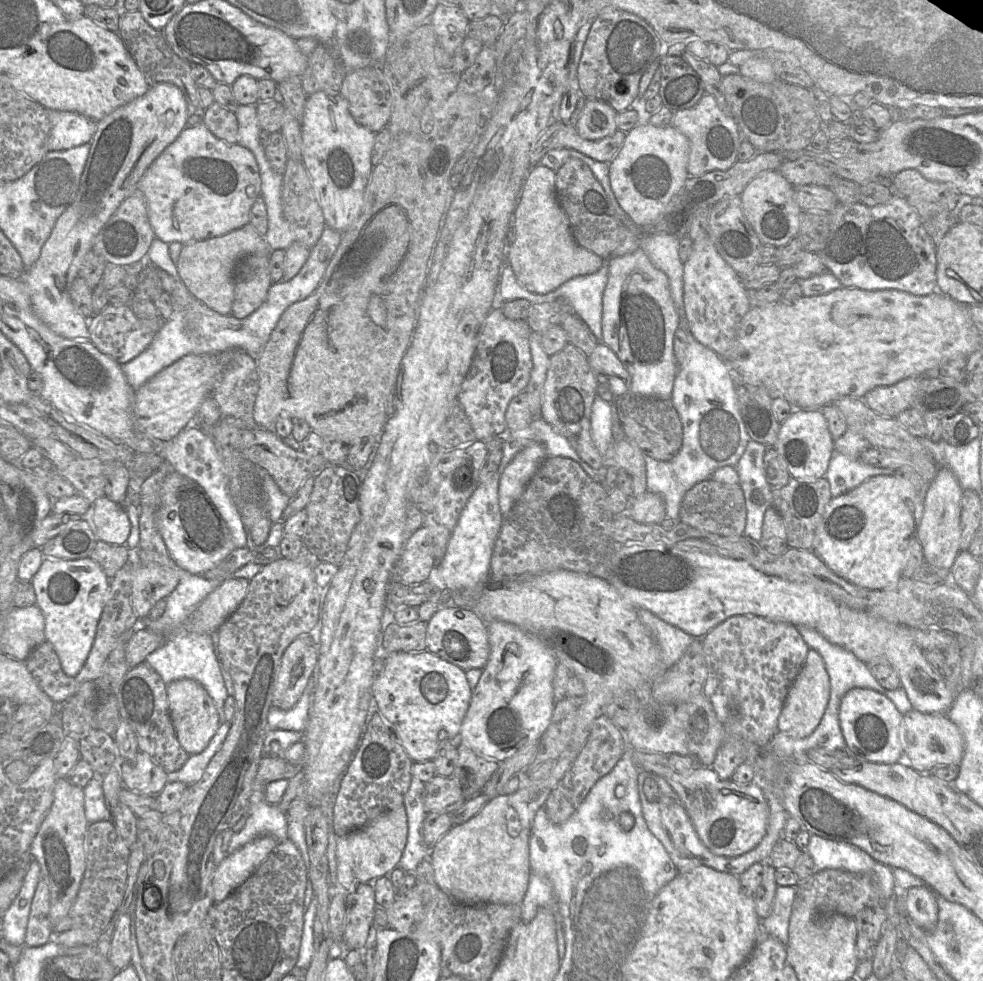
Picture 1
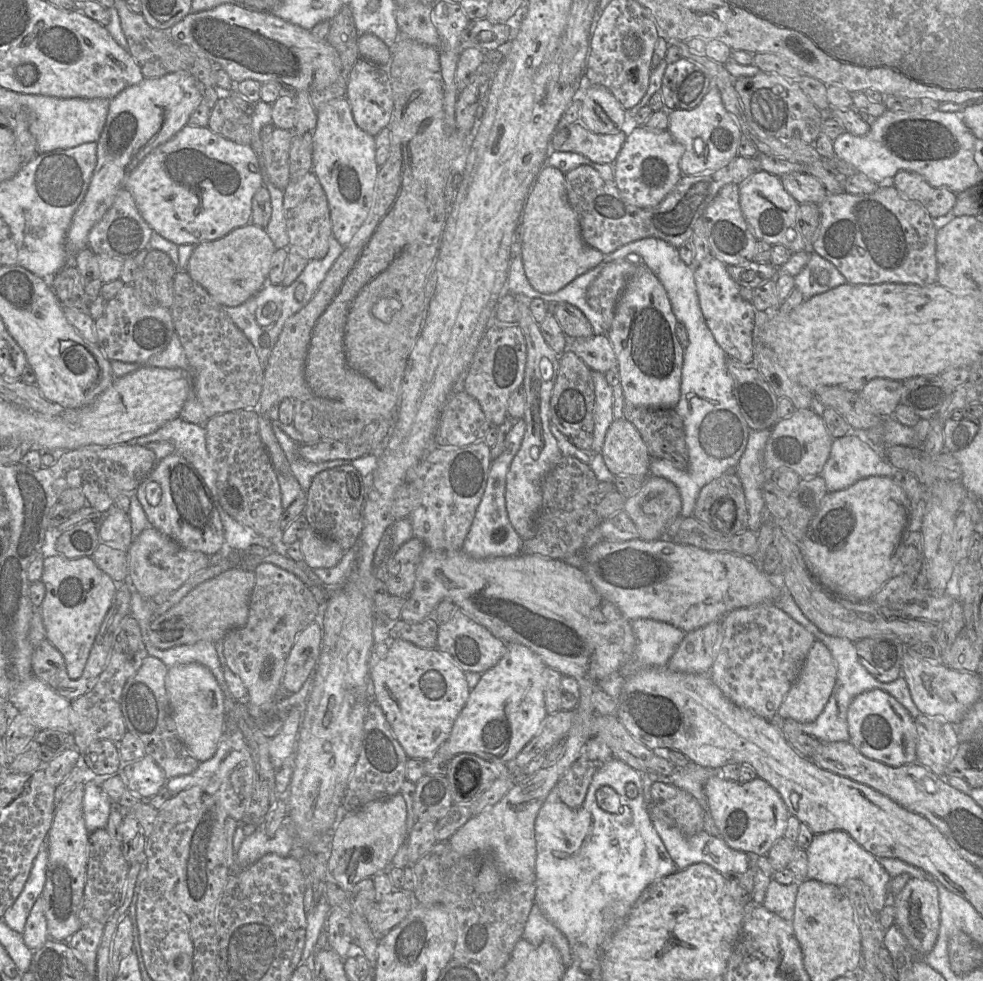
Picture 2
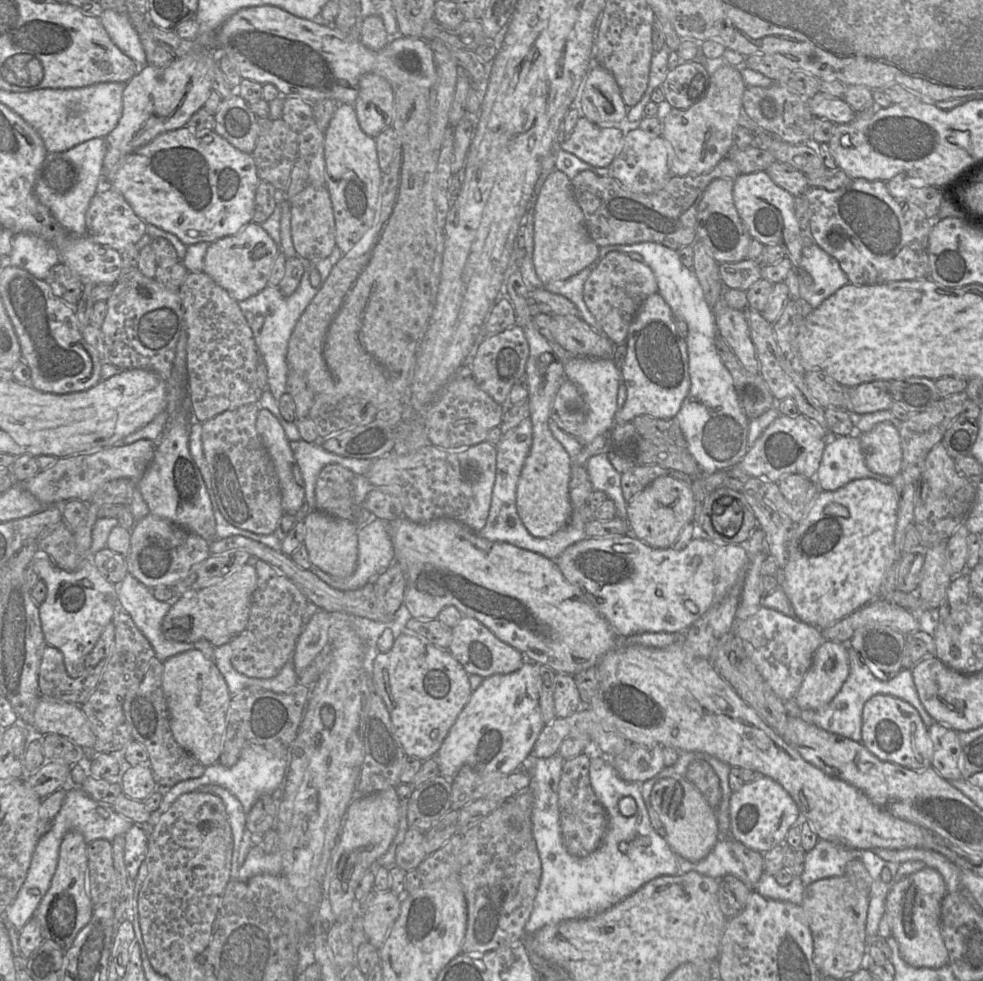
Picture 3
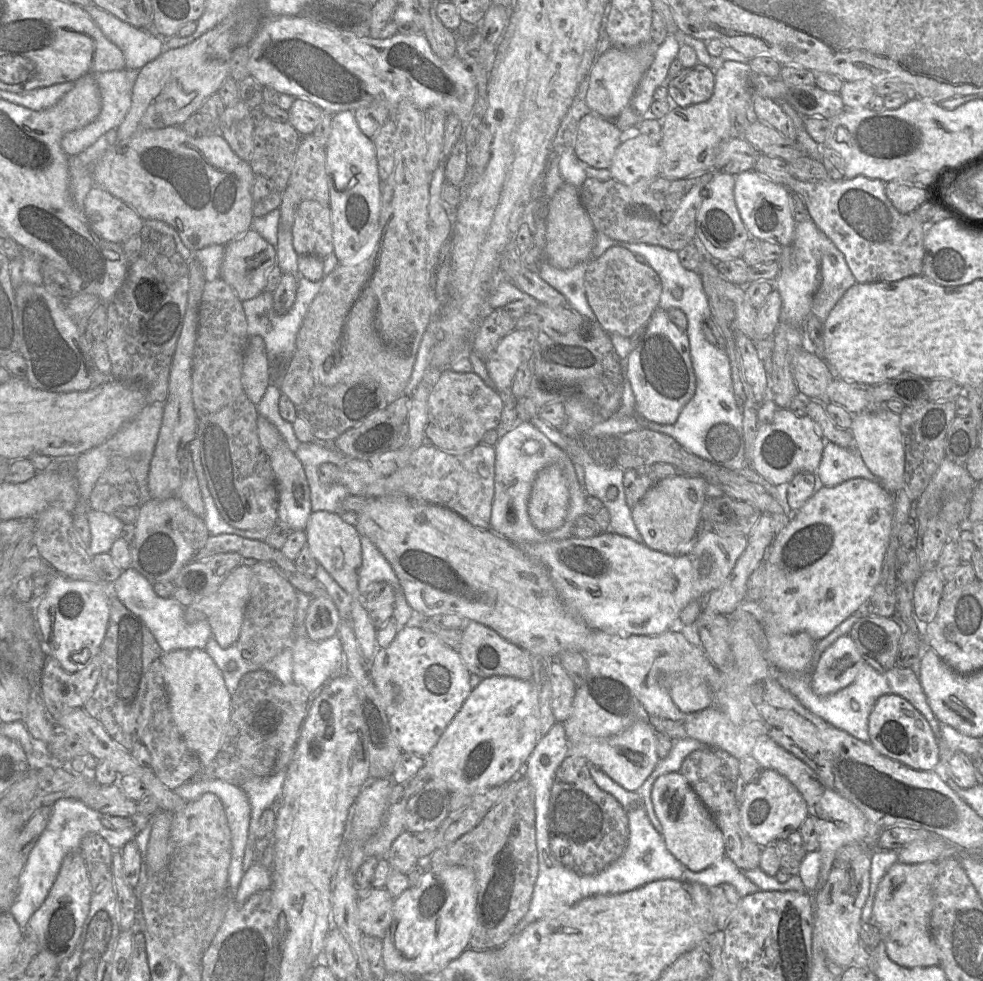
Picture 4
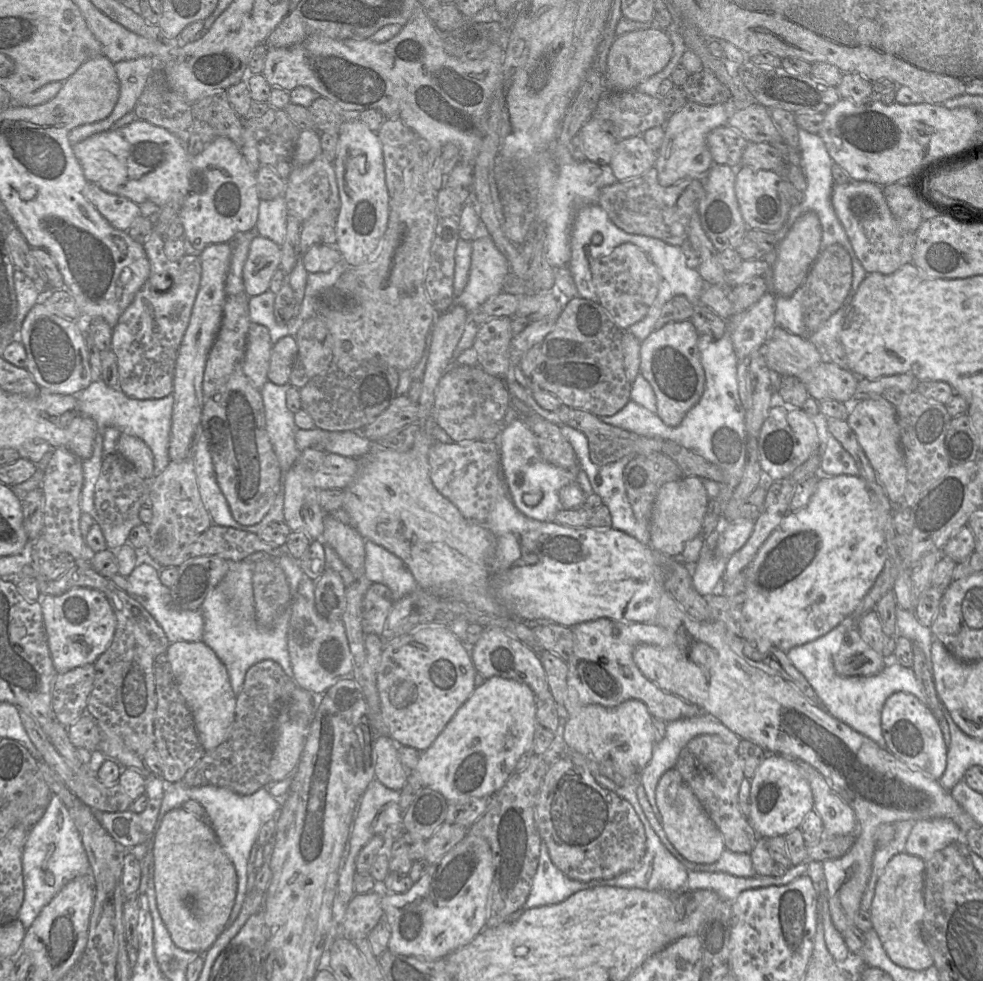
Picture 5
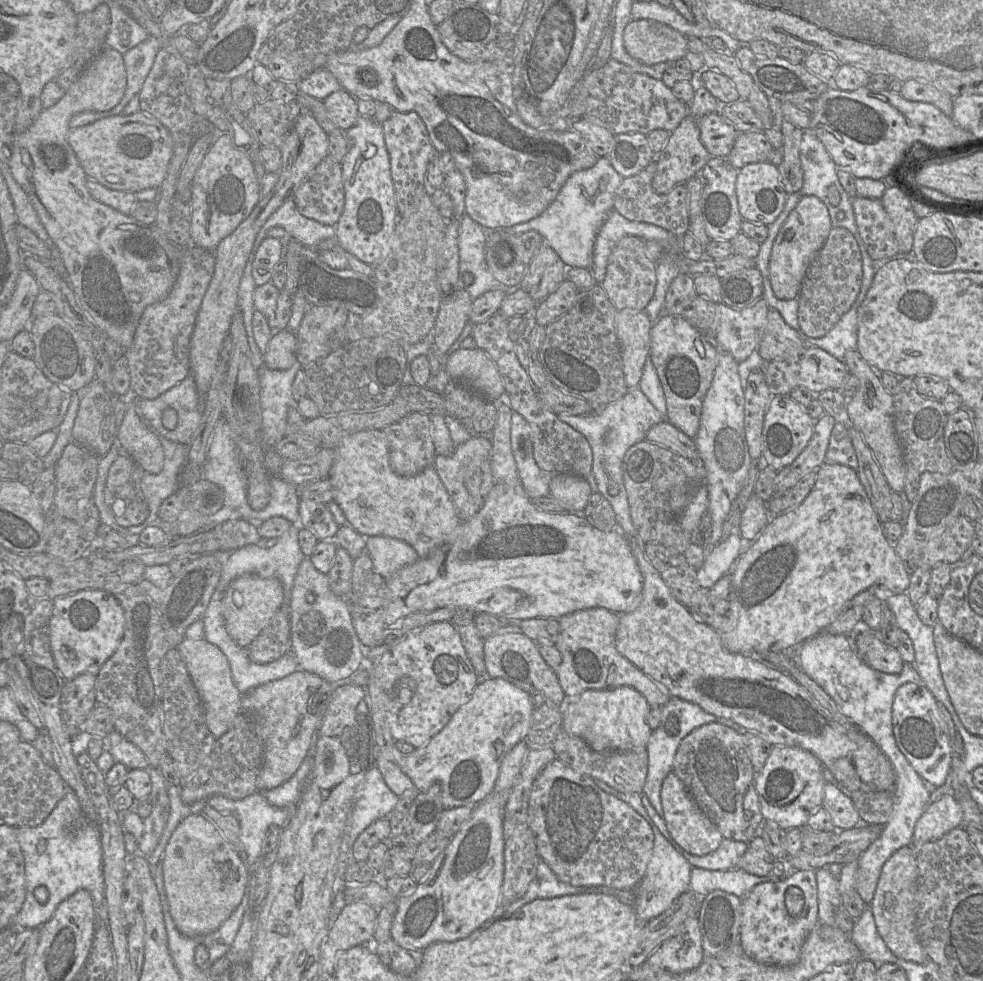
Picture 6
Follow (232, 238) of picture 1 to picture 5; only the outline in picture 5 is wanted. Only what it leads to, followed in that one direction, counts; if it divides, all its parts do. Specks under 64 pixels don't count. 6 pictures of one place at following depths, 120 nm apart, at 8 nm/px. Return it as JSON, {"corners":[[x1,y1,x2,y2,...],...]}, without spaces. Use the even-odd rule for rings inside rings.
{"corners":[[256,235,243,268,245,294,252,297,269,290,271,278,280,268,280,262,281,246,269,238]]}

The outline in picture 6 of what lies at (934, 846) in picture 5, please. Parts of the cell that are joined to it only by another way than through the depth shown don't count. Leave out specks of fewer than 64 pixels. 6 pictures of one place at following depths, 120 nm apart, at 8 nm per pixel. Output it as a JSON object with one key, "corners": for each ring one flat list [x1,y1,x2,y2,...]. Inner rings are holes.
{"corners":[[953,795,930,802,917,820,910,845,941,838,950,830,963,826,963,811]]}

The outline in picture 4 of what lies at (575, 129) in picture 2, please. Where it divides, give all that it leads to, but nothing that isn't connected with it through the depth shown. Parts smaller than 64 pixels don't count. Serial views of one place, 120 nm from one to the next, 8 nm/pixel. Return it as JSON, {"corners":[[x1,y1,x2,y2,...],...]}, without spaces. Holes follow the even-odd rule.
{"corners":[[589,112,578,121,573,150,589,166,609,168,621,143,620,135,621,130,615,120]]}

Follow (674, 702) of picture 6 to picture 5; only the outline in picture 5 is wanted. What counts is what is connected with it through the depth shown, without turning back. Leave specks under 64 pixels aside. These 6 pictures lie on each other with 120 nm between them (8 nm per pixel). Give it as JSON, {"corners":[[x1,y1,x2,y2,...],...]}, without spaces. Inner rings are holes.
{"corners":[[701,713,698,716,692,718,682,718,675,721,668,722,666,724,666,733,662,741,654,744,652,757,646,767,640,772,640,785,644,787,648,801,652,807,658,822,662,824,662,816,656,804,656,787,661,776,668,770,675,768,676,762,682,749,686,744,696,736,699,735,717,735,723,739,724,742,738,748,741,738,734,732,723,725,719,720,714,718,708,713]]}

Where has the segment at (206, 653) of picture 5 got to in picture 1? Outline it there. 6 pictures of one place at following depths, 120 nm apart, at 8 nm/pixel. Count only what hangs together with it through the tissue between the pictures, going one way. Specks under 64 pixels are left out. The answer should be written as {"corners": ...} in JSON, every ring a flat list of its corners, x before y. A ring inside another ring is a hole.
{"corners":[[181,678,167,684,171,721,177,739,189,754,198,754,208,745,220,725,219,714,206,689,196,680]]}

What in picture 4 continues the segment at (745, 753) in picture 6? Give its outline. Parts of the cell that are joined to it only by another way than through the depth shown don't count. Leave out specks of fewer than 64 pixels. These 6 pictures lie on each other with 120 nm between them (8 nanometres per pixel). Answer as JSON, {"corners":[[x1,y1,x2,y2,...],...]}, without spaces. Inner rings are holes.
{"corners":[[695,750,685,757,679,773,690,784,720,828,724,838,725,856,742,871,759,867,762,847,752,840,741,825,735,798,735,782,730,779,730,771,725,762,712,751]]}

